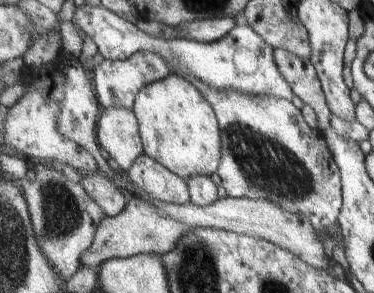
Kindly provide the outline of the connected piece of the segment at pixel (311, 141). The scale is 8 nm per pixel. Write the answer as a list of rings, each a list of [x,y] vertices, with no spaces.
[[[168,62],[172,73],[183,76],[201,89],[211,102],[220,122],[224,155],[218,170],[221,185],[229,197],[249,197],[277,202],[289,212],[307,216],[321,240],[332,236],[337,239],[334,262],[349,273],[346,247],[338,220],[344,207],[344,192],[339,165],[336,163],[324,135],[311,128],[302,109],[291,100],[273,94],[245,94],[243,90],[221,90],[201,82],[194,70],[187,70],[175,62]]]

